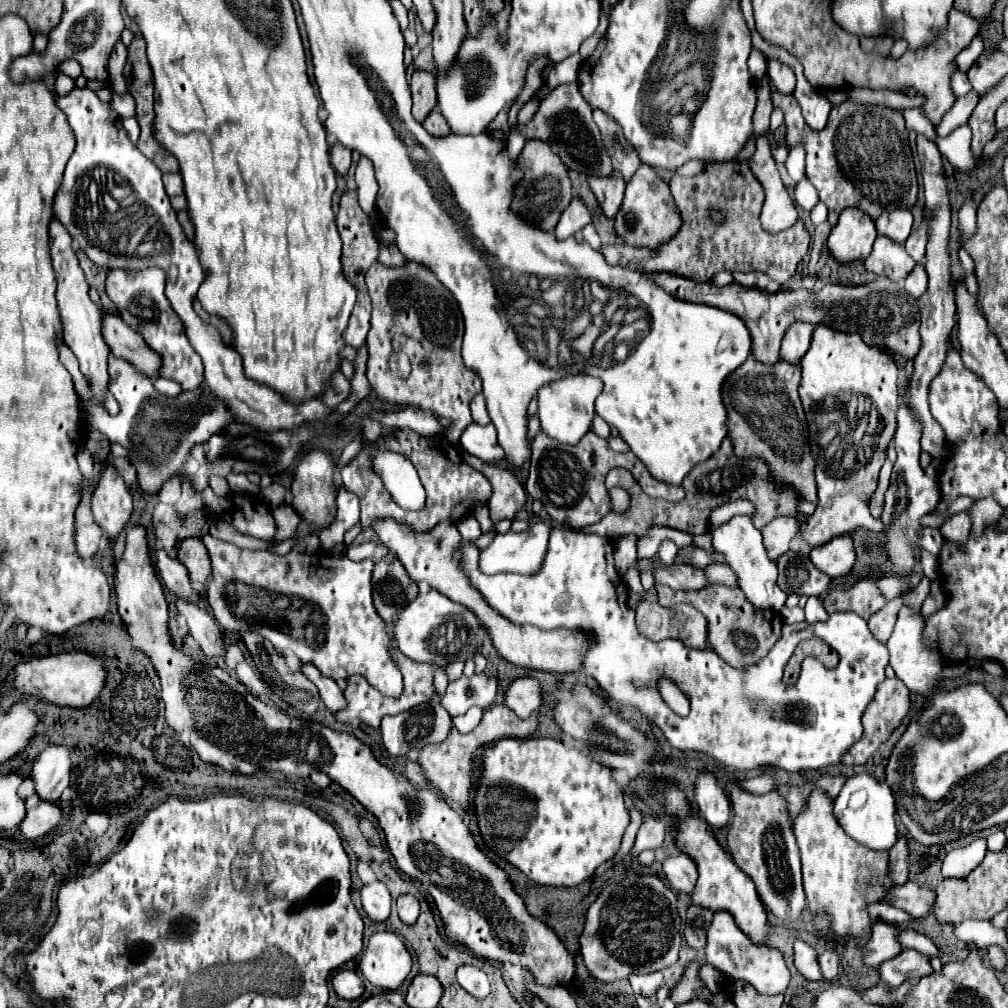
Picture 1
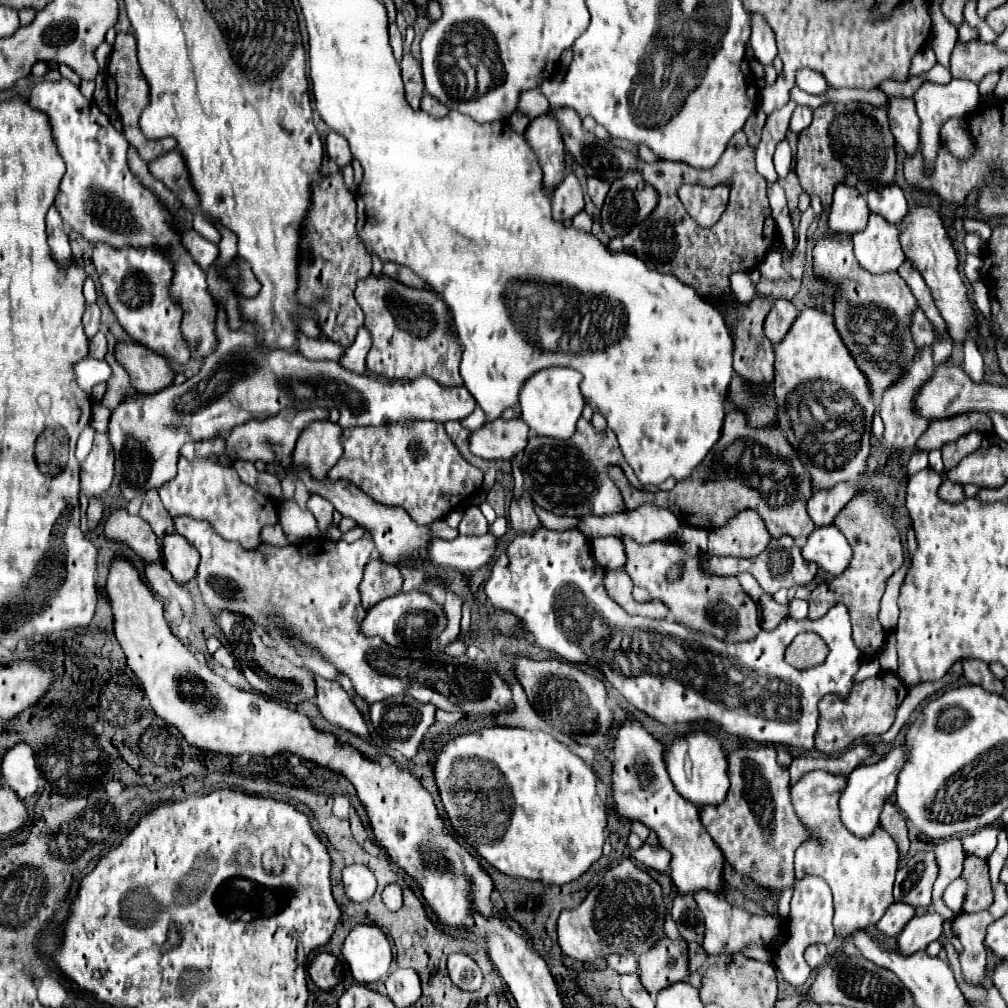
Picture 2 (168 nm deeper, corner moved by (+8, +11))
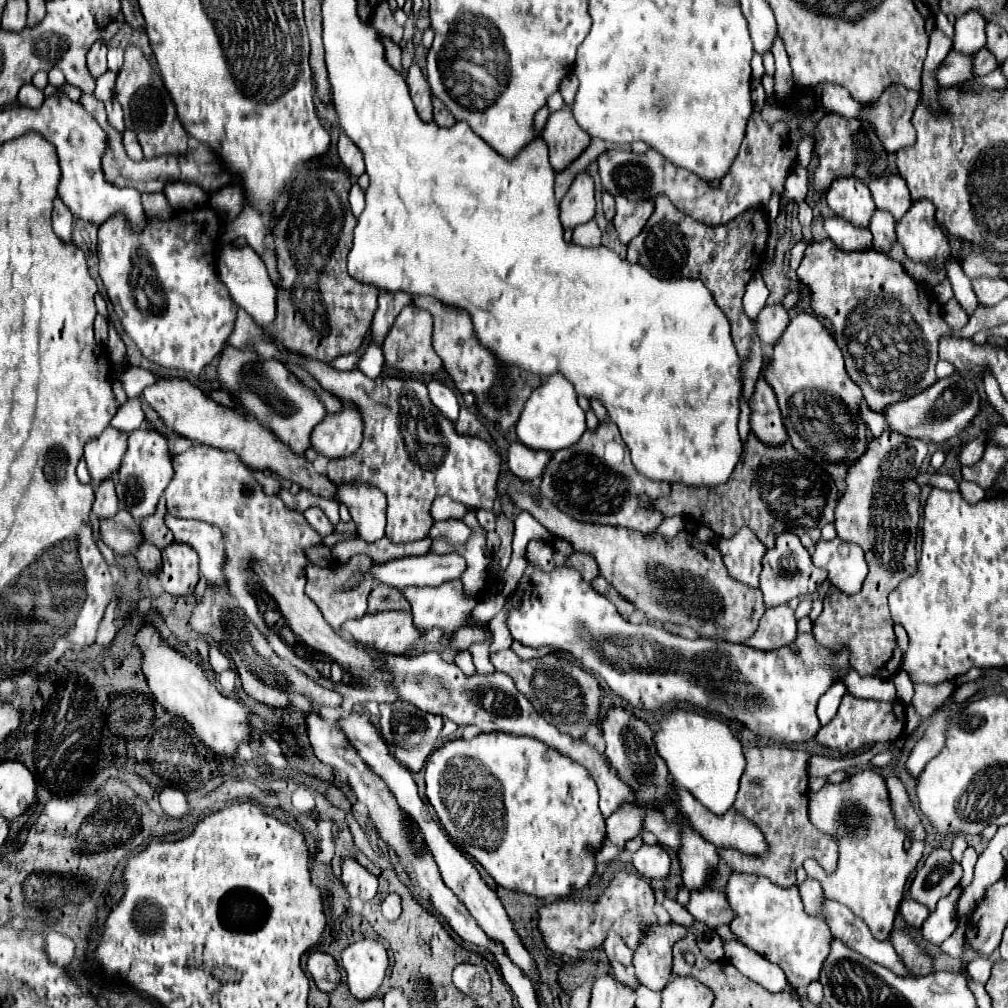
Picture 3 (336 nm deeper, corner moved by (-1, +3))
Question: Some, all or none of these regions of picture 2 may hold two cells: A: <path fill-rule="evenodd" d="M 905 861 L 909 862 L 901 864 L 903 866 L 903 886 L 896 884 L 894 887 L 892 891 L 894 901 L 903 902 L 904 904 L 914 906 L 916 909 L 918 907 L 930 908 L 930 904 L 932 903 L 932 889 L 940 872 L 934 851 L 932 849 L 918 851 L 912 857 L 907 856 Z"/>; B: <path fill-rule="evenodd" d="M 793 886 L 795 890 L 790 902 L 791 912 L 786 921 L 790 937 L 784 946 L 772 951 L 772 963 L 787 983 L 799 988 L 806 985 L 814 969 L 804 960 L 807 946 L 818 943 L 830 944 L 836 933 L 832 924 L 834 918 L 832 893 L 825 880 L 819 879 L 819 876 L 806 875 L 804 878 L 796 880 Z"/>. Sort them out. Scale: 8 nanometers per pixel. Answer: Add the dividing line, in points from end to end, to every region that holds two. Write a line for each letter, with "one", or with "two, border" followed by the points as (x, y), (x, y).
A: one
B: one

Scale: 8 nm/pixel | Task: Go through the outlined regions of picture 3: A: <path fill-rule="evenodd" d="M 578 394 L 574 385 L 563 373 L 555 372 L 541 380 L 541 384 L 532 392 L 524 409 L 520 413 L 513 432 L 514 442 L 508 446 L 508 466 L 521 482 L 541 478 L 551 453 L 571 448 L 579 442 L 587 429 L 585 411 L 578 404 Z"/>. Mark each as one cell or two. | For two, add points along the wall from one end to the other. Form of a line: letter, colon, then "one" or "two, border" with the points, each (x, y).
A: two, border (515, 438), (519, 438), (532, 448), (547, 450), (550, 453)

